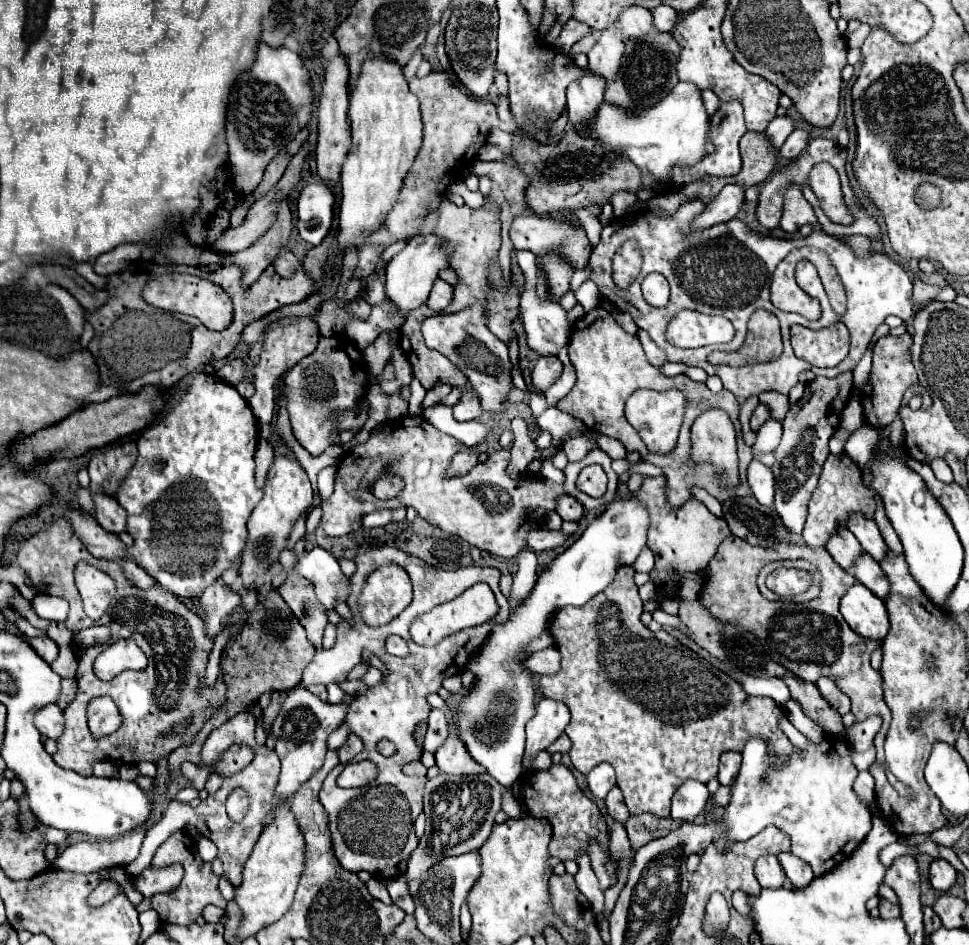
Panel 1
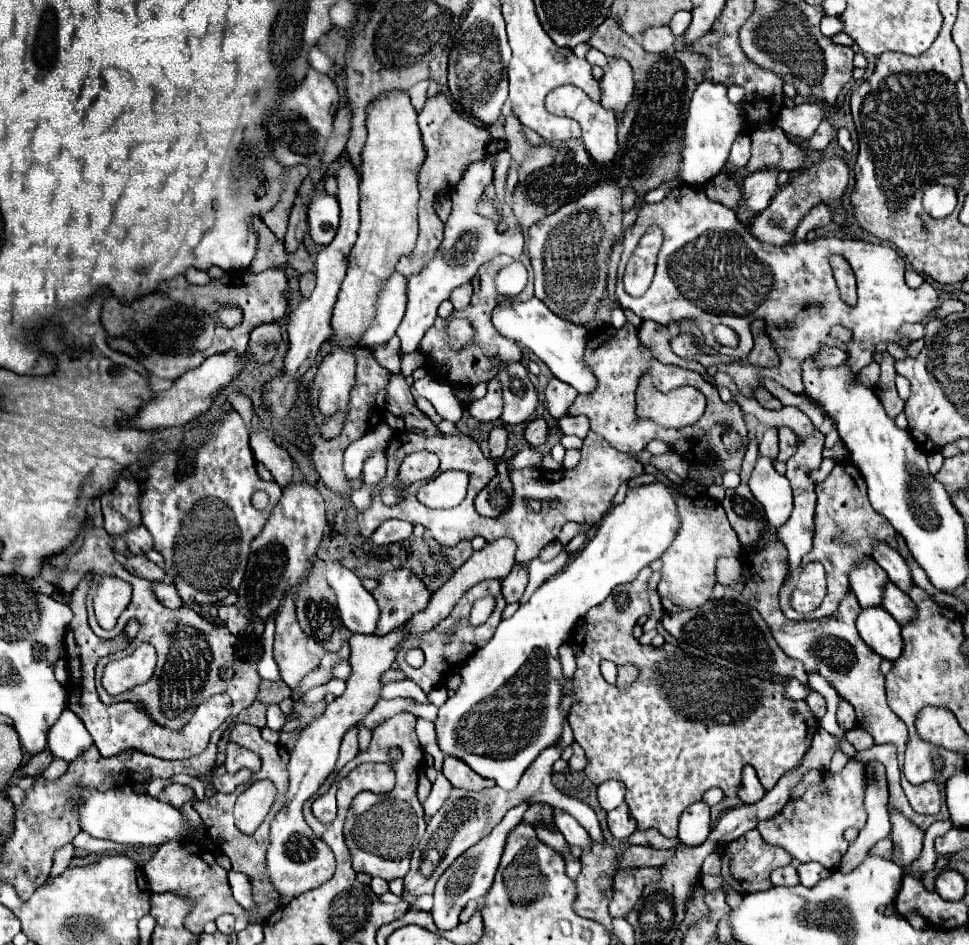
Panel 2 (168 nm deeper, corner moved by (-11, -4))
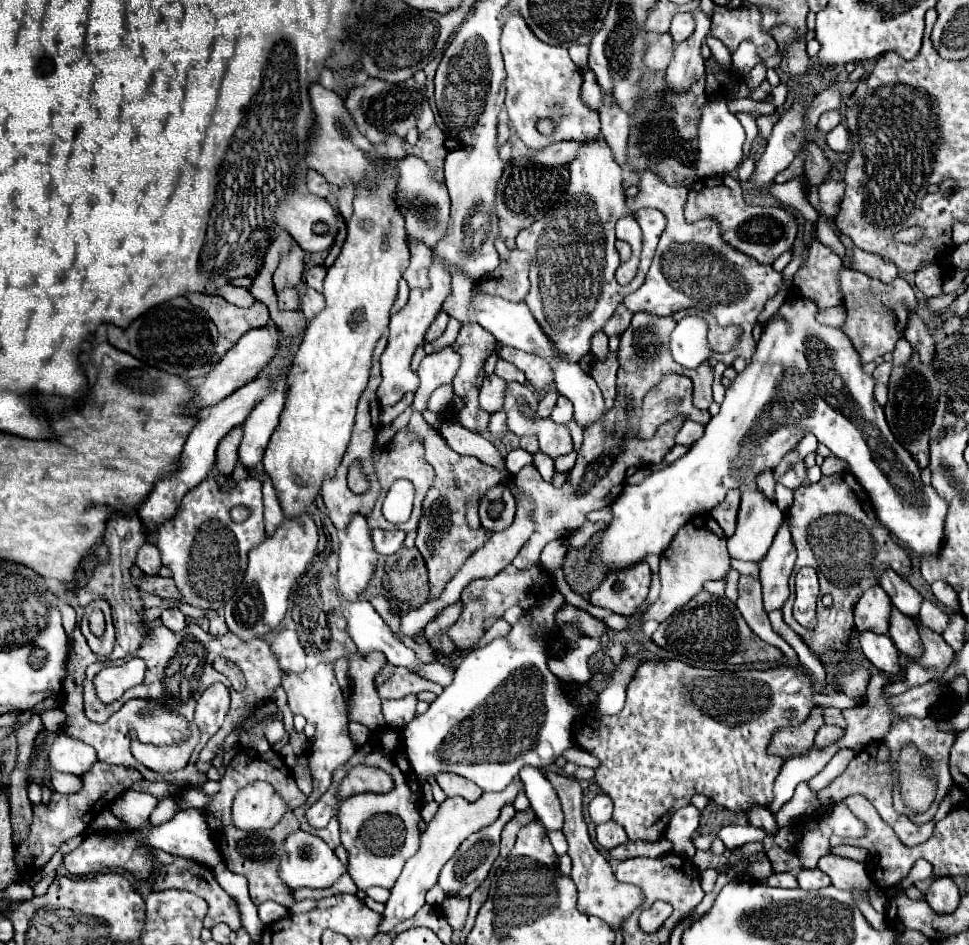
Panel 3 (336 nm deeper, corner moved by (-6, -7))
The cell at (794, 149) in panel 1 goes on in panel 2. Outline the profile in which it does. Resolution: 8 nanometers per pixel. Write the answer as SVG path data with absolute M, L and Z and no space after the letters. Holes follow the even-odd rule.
M823 120L823 122L819 124L817 132L815 132L815 134L811 136L811 140L807 142L807 148L809 148L809 150L815 150L815 152L825 150L827 144L831 142L831 134L833 134L833 126L831 126L827 120Z

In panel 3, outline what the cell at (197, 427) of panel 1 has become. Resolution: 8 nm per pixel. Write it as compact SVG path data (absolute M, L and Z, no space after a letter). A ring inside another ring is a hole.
M210 475L184 497L178 515L160 525L156 533L162 565L172 569L172 579L182 593L182 601L212 611L218 611L226 601L230 601L242 583L248 551L266 539L262 523L262 483L248 477L234 483L230 491L222 493L220 487L224 483L230 483L230 477L214 479L214 475ZM240 505L250 509L250 519L234 523L230 511Z

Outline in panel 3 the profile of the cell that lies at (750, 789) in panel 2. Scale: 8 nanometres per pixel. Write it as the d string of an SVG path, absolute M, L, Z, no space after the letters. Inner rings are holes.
M758 805L756 807L750 807L748 809L748 815L750 815L750 825L764 829L768 835L774 835L776 819L774 819L774 815L766 807L758 807Z

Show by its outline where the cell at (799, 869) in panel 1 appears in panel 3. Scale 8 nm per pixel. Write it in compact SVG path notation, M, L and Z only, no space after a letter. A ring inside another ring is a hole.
M802 869L798 873L798 883L802 889L822 889L822 887L830 885L832 881L820 869Z

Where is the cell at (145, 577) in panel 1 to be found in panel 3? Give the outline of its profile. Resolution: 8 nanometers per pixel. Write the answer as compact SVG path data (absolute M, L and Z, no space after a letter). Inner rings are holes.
M172 607L172 609L164 609L160 615L162 623L170 629L170 631L182 631L186 627L186 617L182 615L180 609Z

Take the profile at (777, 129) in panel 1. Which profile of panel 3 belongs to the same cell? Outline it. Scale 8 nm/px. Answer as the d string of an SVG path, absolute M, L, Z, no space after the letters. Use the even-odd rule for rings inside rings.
M832 85L832 89L824 89L806 109L806 121L810 125L816 125L818 123L818 117L824 113L824 111L830 111L830 109L838 109L842 105L842 93L840 89L836 89L836 85Z

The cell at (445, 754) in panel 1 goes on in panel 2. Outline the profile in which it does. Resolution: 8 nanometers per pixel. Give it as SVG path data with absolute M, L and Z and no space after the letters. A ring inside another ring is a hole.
M447 756L445 762L443 762L443 774L453 786L473 790L473 792L479 792L479 790L495 784L495 782L475 774L467 764L463 764L461 758L451 758L451 756Z

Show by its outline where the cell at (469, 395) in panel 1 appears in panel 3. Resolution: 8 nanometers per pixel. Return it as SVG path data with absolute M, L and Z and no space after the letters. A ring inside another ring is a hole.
M496 373L484 377L484 383L480 387L480 407L486 409L488 413L496 413L502 409L504 403L504 391L506 391L506 381L500 379Z

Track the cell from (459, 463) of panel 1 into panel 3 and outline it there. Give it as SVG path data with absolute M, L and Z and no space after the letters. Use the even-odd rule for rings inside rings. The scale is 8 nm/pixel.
M504 411L492 413L490 415L490 433L492 433L492 439L494 441L502 439L506 431L508 431L508 427L506 427L506 413Z

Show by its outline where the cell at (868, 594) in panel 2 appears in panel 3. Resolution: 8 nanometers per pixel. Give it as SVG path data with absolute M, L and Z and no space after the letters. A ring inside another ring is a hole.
M874 585L864 591L860 601L854 607L856 631L874 631L880 635L888 635L890 627L890 599L880 585Z

